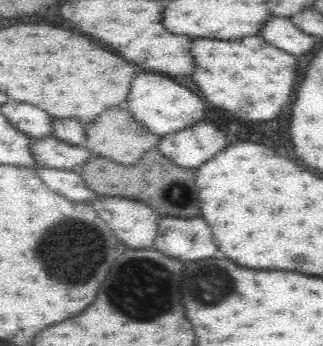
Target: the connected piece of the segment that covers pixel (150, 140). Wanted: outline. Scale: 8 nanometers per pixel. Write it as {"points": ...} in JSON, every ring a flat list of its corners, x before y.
{"points":[[110,108,98,114,94,121,86,125,85,140,83,145,90,153,101,155,104,158,122,162,122,164,132,164,144,150,156,150,161,138,149,132,141,125,128,109]]}

